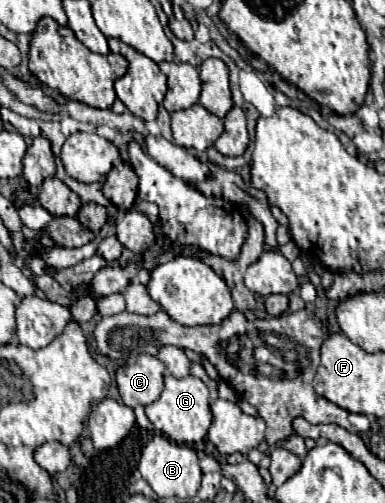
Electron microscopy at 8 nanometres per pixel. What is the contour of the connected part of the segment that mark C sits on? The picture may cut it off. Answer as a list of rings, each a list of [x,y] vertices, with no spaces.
[[[137,355],[115,373],[119,395],[125,405],[149,405],[163,391],[165,365],[153,355]]]

